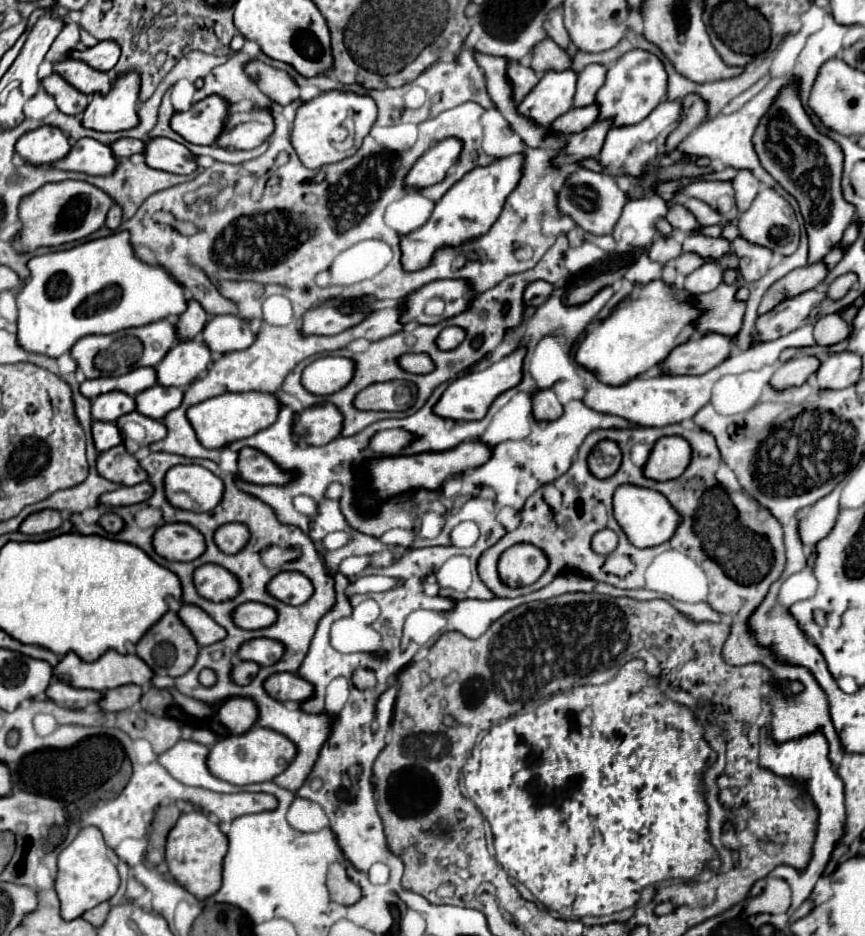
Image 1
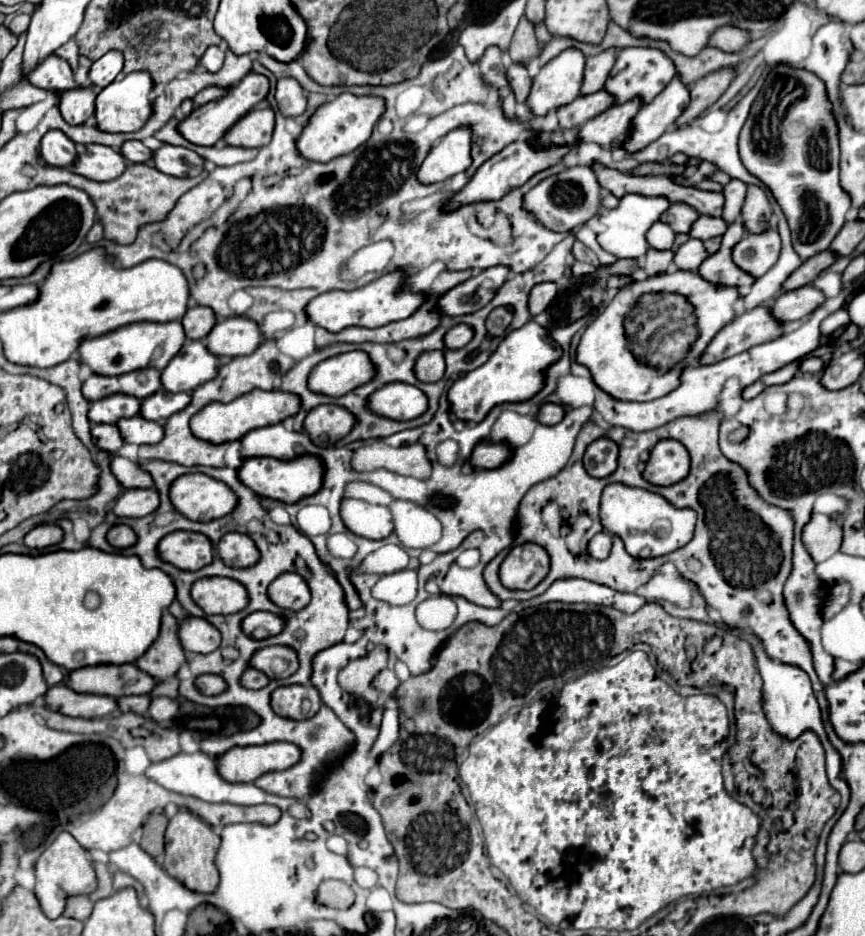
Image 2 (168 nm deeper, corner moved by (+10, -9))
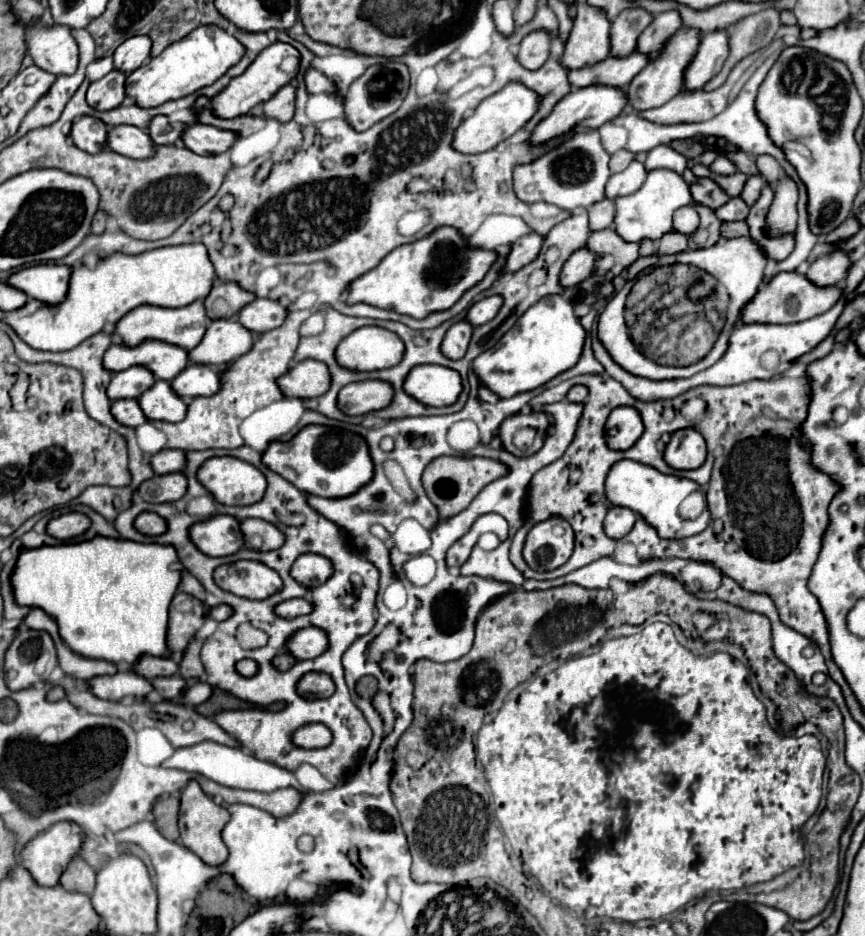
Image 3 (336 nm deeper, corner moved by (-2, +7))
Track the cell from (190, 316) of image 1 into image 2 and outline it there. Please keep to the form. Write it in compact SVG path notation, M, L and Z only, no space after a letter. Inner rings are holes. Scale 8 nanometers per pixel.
M208 306L188 308L188 312L182 318L182 326L190 340L206 338L210 334L210 330L214 328L214 324L216 324L216 314Z

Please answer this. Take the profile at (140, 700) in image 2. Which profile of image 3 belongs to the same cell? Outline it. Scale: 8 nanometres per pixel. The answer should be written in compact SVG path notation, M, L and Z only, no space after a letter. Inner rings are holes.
M176 674L176 676L166 676L166 678L154 678L152 686L164 700L174 700L176 696L182 694L186 680Z

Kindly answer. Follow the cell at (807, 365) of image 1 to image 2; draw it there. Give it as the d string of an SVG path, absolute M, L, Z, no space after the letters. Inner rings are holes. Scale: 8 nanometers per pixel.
M814 356L802 360L802 364L800 364L800 370L802 372L812 372L812 374L818 374L824 367L824 362L820 358L814 358Z

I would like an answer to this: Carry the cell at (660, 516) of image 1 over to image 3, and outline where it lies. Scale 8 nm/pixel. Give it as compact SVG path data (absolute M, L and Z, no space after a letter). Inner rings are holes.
M634 460L616 462L606 476L606 496L608 496L610 504L630 508L632 512L640 514L658 532L660 538L668 538L668 540L696 536L702 530L706 530L706 526L710 524L710 510L708 508L698 518L682 518L678 512L682 500L698 490L702 490L702 486L696 484L694 480L668 476L668 474L658 472L652 466L646 466L646 464L640 464Z

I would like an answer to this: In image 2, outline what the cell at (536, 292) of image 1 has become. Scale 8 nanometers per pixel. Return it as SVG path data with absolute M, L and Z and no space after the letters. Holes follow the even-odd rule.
M542 282L542 284L536 284L530 292L530 302L528 302L528 308L530 308L530 314L532 316L538 316L540 312L544 312L548 308L548 304L552 302L552 298L556 296L558 288L556 288L556 282Z

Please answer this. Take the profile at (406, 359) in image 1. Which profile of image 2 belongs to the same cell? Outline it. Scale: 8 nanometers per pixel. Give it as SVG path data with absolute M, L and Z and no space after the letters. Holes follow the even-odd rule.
M444 350L424 352L424 354L418 358L416 366L414 366L414 372L416 372L416 376L418 376L422 382L438 382L438 380L442 380L444 370L446 370Z

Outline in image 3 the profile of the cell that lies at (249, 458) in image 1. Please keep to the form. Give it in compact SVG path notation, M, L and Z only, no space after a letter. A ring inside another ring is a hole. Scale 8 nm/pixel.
M314 424L306 426L290 442L272 442L264 450L262 462L266 468L294 484L298 490L324 498L350 496L352 492L356 492L356 488L364 486L374 472L368 446L362 436L342 428Z

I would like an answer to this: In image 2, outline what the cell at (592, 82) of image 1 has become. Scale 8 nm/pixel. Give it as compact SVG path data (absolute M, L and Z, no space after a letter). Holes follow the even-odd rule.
M608 48L608 50L604 50L604 52L596 54L596 56L590 56L590 58L586 60L582 94L598 92L598 90L604 86L608 74L610 74L614 62L616 62L616 54L618 54L616 48Z

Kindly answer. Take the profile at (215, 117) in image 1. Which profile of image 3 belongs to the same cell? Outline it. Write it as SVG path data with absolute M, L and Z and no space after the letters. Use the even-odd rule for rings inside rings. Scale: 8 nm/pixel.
M276 42L276 44L268 46L264 52L260 52L260 56L256 56L256 60L246 68L244 74L232 78L230 84L226 86L226 90L222 90L220 94L216 94L212 98L214 116L236 118L236 116L250 114L252 110L256 110L256 106L266 102L268 98L272 98L282 86L286 86L296 76L298 62L300 62L300 54L290 44Z

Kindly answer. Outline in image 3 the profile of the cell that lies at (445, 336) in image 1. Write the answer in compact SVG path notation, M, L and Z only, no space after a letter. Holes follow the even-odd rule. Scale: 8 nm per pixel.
M488 296L476 304L470 306L468 314L466 314L466 320L472 324L472 326L480 326L480 324L486 324L488 320L492 320L492 316L496 316L496 312L500 310L500 296Z

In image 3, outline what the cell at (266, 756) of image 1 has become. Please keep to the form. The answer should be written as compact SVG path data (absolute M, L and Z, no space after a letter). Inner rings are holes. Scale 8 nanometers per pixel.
M306 724L292 734L292 744L298 748L324 748L332 740L332 732L324 724Z

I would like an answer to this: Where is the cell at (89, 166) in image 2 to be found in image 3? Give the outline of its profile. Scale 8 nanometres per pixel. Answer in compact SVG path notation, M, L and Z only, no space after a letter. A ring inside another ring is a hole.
M108 126L106 146L128 158L150 158L154 154L154 144L146 130L136 126Z

